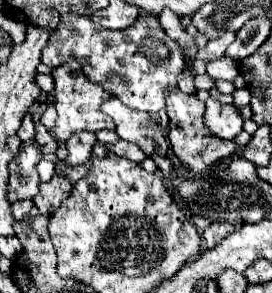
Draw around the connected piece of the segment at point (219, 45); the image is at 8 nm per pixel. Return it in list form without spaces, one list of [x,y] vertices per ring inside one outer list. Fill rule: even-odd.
[[[225,30],[217,40],[209,40],[205,48],[199,48],[199,54],[197,54],[195,60],[193,60],[193,66],[195,66],[193,72],[195,72],[195,74],[203,74],[203,72],[205,72],[205,66],[207,66],[209,62],[221,58],[221,56],[225,54],[227,46],[229,46],[233,40],[235,40],[235,32],[227,32],[227,30]]]

